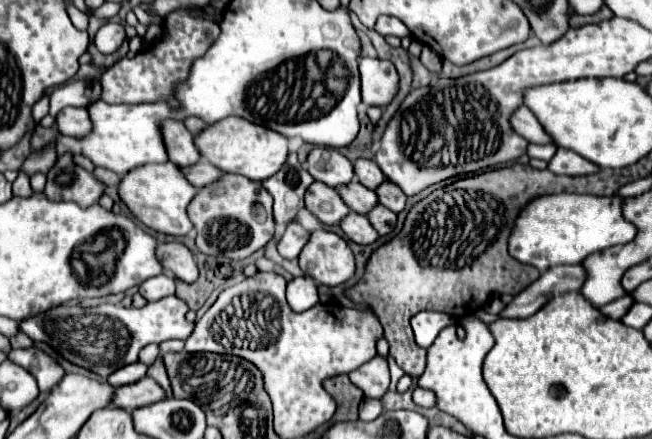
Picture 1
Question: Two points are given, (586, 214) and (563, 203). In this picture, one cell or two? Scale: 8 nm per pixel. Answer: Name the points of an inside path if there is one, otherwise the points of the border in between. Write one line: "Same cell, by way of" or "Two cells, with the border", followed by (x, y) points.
Same cell, by way of (577, 204)

